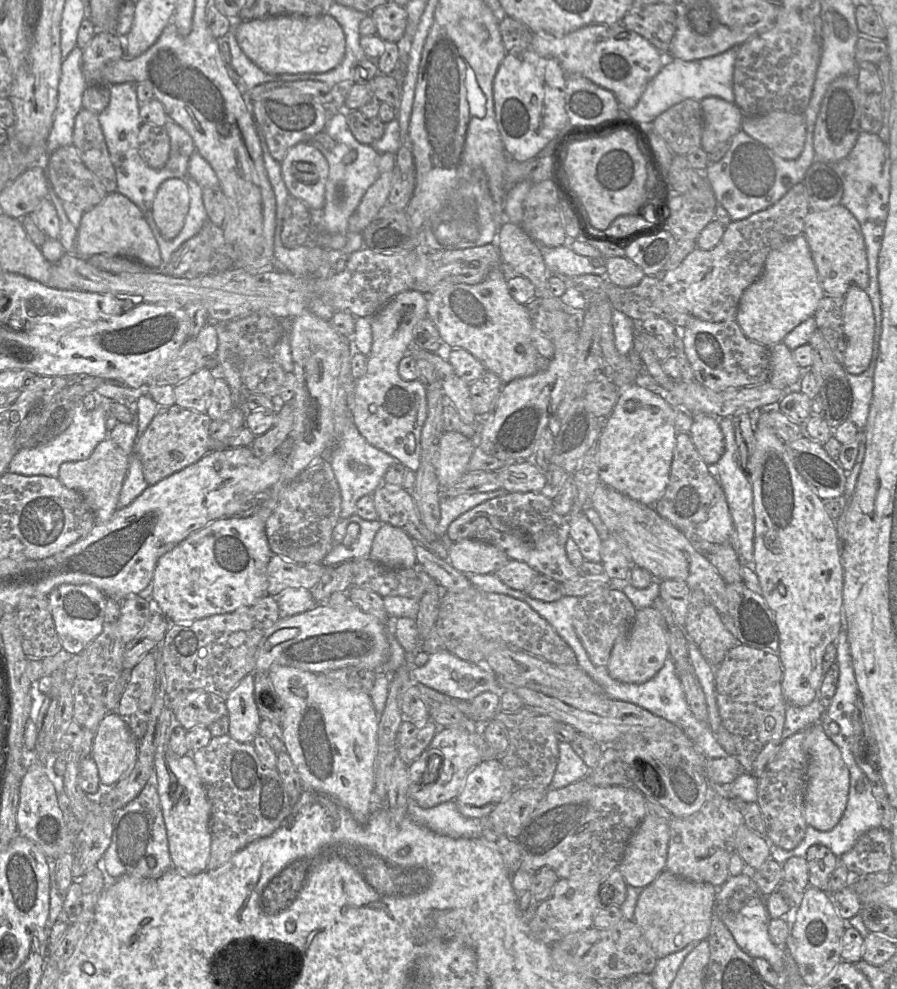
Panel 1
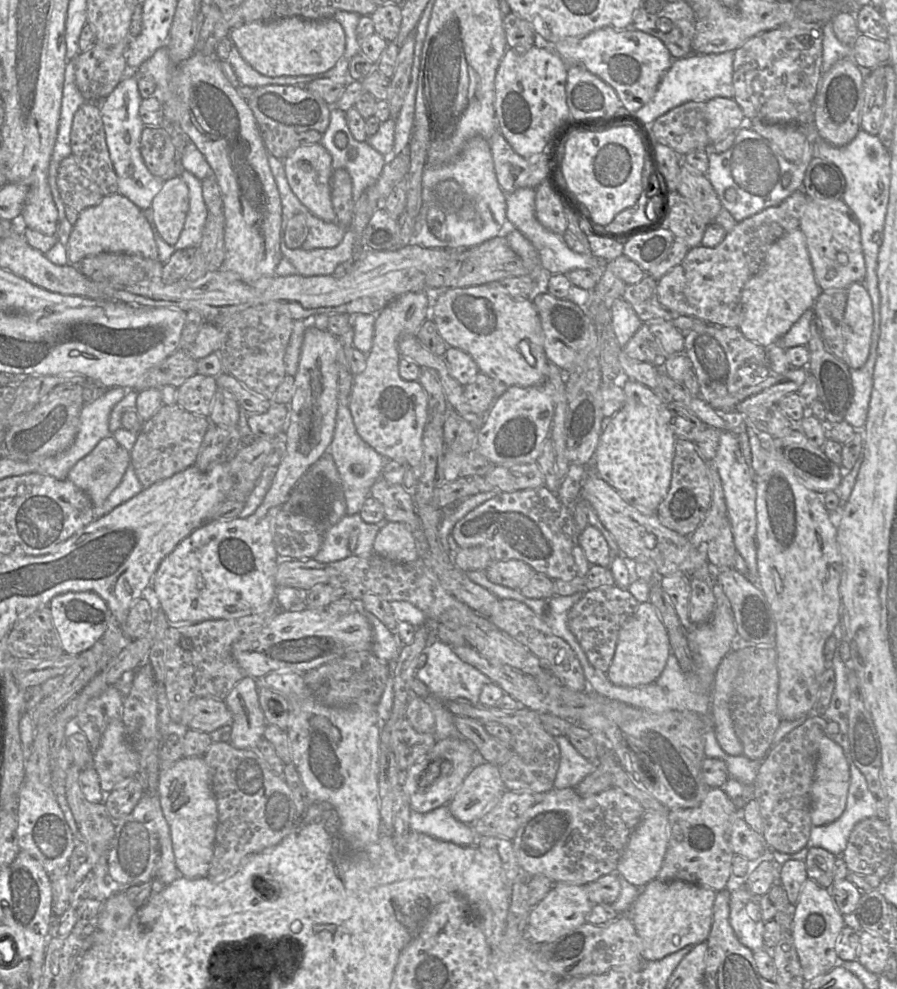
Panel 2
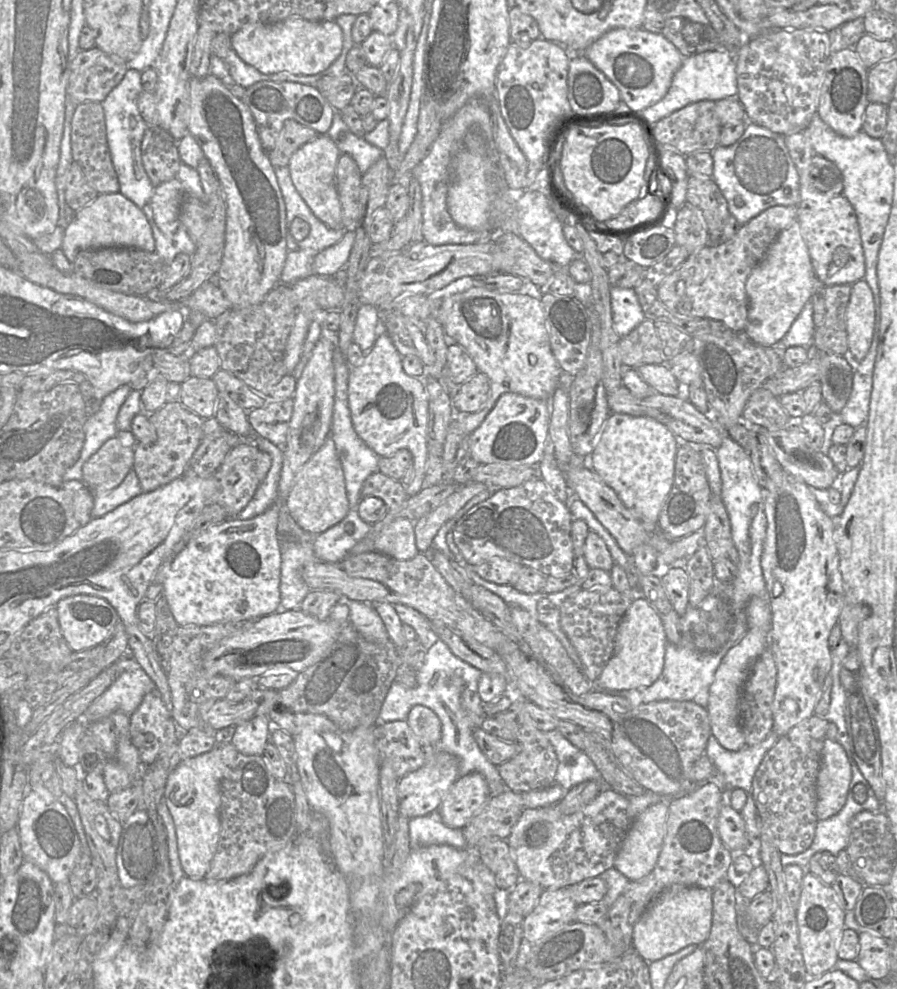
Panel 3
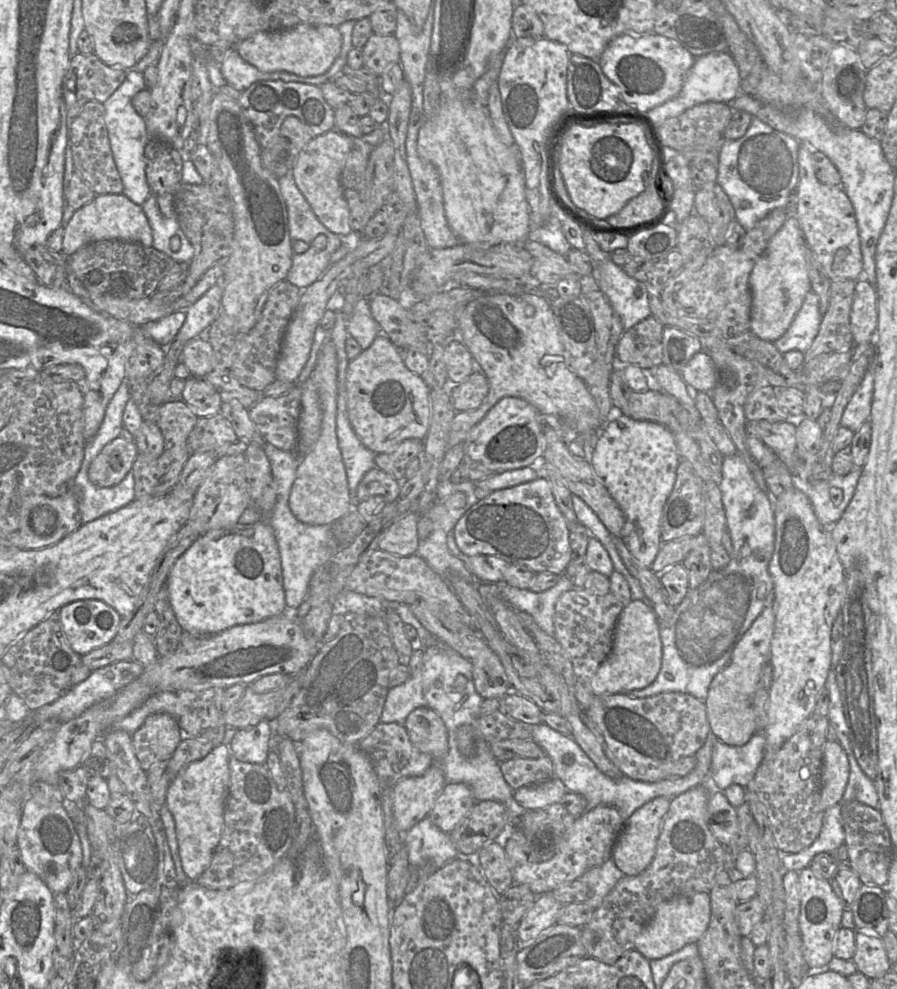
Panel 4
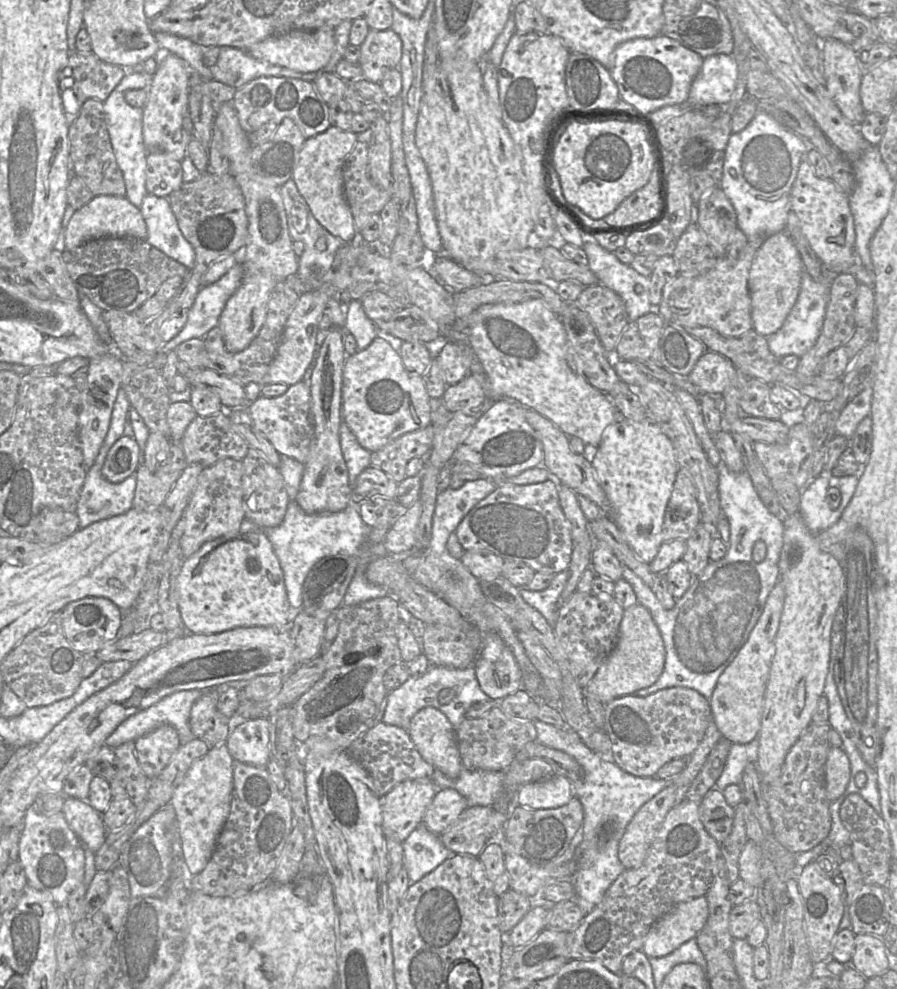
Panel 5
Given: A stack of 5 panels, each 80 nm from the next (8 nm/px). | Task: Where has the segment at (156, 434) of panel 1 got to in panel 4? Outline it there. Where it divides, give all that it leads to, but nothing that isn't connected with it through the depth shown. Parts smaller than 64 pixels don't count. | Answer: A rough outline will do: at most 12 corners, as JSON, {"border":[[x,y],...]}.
{"border":[[184,401],[160,405],[158,458],[138,453],[135,498],[160,497],[190,457],[198,417]]}

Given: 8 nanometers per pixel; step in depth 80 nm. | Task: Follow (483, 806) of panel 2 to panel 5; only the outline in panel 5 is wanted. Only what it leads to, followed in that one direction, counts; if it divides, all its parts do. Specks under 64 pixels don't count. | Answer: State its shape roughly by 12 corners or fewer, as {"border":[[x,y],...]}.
{"border":[[453,788],[438,789],[422,824],[441,835],[468,807]]}

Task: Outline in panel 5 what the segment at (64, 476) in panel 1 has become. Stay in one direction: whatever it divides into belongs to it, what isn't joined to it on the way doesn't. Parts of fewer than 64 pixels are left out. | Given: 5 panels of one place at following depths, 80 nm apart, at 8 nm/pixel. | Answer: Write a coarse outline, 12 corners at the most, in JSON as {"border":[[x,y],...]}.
{"border":[[120,437],[108,451],[101,474],[121,483],[139,466],[133,437]]}

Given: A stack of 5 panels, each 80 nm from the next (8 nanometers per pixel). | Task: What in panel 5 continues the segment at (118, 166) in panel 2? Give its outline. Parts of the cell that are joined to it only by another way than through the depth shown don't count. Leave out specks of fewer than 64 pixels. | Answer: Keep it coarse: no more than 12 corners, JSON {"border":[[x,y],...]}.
{"border":[[133,71],[103,101],[125,197],[139,208],[146,190],[143,108],[125,92],[153,75]]}

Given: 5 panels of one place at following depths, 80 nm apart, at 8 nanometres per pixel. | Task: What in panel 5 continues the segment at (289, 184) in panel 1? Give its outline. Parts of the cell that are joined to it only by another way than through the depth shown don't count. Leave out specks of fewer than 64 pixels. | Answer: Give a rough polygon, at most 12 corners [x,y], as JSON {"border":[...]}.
{"border":[[357,134],[305,140],[292,178],[315,219],[350,242],[357,230],[343,166]]}

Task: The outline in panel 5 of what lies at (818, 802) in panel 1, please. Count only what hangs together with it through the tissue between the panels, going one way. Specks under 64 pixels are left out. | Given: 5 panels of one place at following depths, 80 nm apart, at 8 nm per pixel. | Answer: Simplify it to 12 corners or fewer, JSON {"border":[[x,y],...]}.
{"border":[[831,746],[825,765],[826,795],[833,802],[847,788],[850,761]]}

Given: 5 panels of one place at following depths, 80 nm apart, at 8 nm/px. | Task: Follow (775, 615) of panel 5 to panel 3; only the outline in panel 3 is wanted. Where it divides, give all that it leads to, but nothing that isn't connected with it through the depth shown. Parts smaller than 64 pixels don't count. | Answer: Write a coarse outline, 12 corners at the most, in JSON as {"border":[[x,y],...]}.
{"border":[[748,630],[715,672],[706,710],[726,750],[747,746],[740,697],[769,636]]}

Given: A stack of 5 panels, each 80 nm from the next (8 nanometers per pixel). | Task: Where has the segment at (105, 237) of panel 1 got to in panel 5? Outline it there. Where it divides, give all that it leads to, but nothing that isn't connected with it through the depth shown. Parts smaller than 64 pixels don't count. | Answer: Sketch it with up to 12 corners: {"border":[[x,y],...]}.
{"border":[[93,196],[65,227],[65,249],[104,236],[146,239],[125,196]]}

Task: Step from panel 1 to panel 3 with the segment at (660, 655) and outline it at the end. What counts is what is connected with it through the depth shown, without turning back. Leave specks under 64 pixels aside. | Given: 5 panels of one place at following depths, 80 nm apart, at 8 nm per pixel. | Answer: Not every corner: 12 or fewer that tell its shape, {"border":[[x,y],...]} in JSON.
{"border":[[635,596],[613,656],[596,680],[607,692],[649,687],[662,673],[661,616]]}

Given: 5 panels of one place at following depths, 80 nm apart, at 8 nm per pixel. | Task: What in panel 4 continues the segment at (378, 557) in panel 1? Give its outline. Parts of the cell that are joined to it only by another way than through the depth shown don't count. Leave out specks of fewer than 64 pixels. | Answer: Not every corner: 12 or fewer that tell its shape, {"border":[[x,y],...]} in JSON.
{"border":[[409,513],[393,523],[378,549],[407,557],[419,545],[417,522]]}

